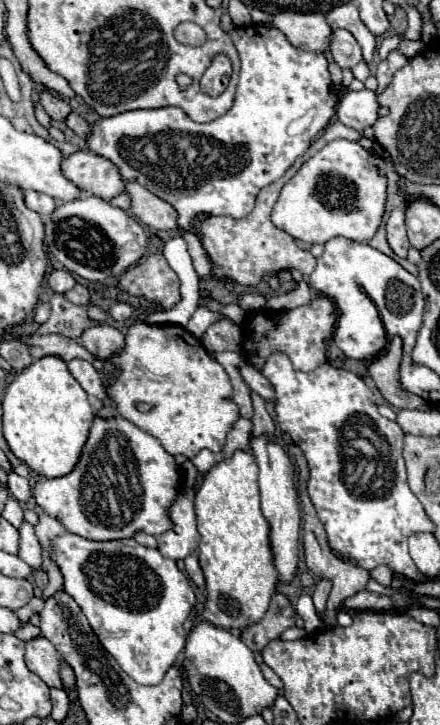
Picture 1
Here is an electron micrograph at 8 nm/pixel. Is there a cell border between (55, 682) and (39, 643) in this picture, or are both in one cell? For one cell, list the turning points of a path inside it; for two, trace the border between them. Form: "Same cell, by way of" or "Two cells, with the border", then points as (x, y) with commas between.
Same cell, by way of (45, 671)

